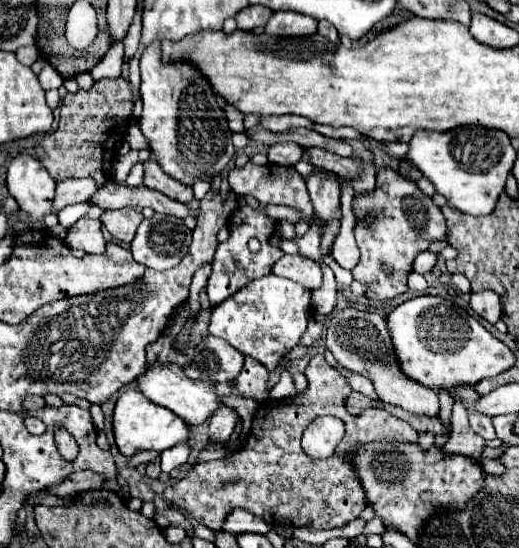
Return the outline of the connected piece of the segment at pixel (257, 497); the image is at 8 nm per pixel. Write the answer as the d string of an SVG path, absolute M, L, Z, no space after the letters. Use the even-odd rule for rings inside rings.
M312 355L308 367L308 389L290 399L266 401L260 405L252 421L252 431L246 445L230 457L196 463L186 475L188 497L172 497L172 485L164 489L164 499L188 511L198 523L212 531L222 531L224 519L232 509L244 509L262 517L268 525L282 527L312 527L334 529L354 521L366 507L366 493L358 481L352 451L360 445L396 439L404 443L418 443L418 431L406 421L390 415L384 409L364 409L360 415L346 411L346 399L352 393L344 377L326 363L324 355ZM322 415L332 415L344 421L346 435L328 459L312 459L304 453L300 437L304 429Z

